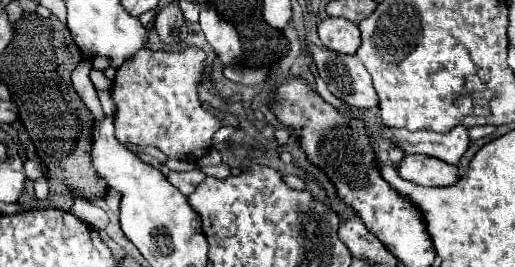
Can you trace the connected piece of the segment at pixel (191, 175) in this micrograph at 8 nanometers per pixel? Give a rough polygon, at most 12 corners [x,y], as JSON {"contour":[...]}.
{"contour":[[200,170],[168,172],[168,182],[182,194],[204,180]]}

